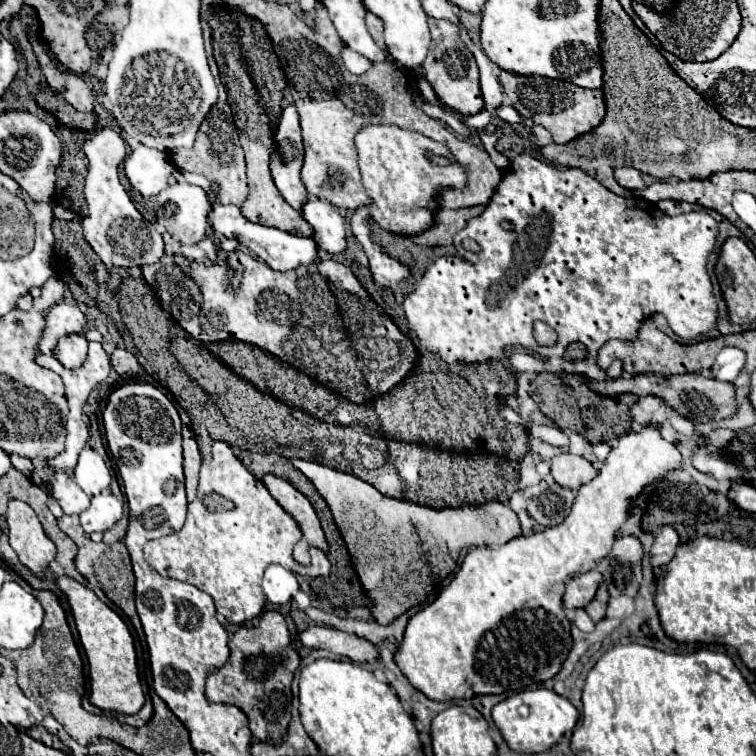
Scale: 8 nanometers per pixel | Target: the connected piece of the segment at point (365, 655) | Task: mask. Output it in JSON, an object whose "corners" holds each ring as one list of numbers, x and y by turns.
{"corners":[[324,625,304,629,300,633,300,643,308,649,328,649,358,663,374,663,378,659,378,651,370,641]]}

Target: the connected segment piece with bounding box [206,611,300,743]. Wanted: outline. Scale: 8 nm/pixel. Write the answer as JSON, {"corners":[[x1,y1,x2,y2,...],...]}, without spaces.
{"corners":[[266,611,254,627,240,627,230,643,230,657,226,665,206,679,206,699,212,703,230,703,240,707,250,721,250,731,260,741,278,743,288,729,292,693,290,685,300,657,290,645,286,621,276,611]]}

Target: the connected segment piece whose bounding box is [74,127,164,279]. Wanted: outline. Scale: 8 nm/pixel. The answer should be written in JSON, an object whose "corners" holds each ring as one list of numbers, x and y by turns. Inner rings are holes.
{"corners":[[106,127,106,129,94,131,94,135,84,141,82,151,84,151,84,157,88,159,88,175,84,183,88,215,74,217,74,221,80,225,84,239,90,243,90,247,100,257,104,279,106,279,108,267,114,267,114,265,142,267,148,263,156,263,164,255,162,235,154,229,152,223,148,223,138,213,138,209,130,201,118,177,118,167,126,157,126,141,116,131]]}

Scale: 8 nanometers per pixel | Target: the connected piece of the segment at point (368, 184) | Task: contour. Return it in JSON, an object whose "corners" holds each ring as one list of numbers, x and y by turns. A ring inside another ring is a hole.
{"corners":[[366,125,358,131,354,137,356,149,358,149,358,165,362,175,362,185,366,193,370,195,372,203,366,207,358,207,350,219,350,229,358,243,364,247,372,279,382,289,396,287,402,279,410,275,410,267,392,259,382,251,382,247,374,241,370,241,370,229,366,227,366,217,372,217,378,227,384,231,398,235,398,237,412,237,420,235,426,229,434,225,434,215,438,211,438,195,444,189,464,189,466,187,466,167,454,161,452,151,438,141,432,141,430,137,400,129,396,125],[432,151,436,155,442,155,450,159,450,165,446,167,434,167,422,153]]}

